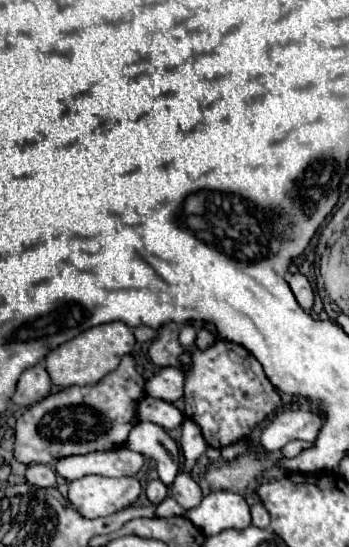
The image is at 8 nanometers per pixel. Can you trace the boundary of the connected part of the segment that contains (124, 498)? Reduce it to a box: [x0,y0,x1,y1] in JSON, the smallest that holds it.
[68,475,142,519]

